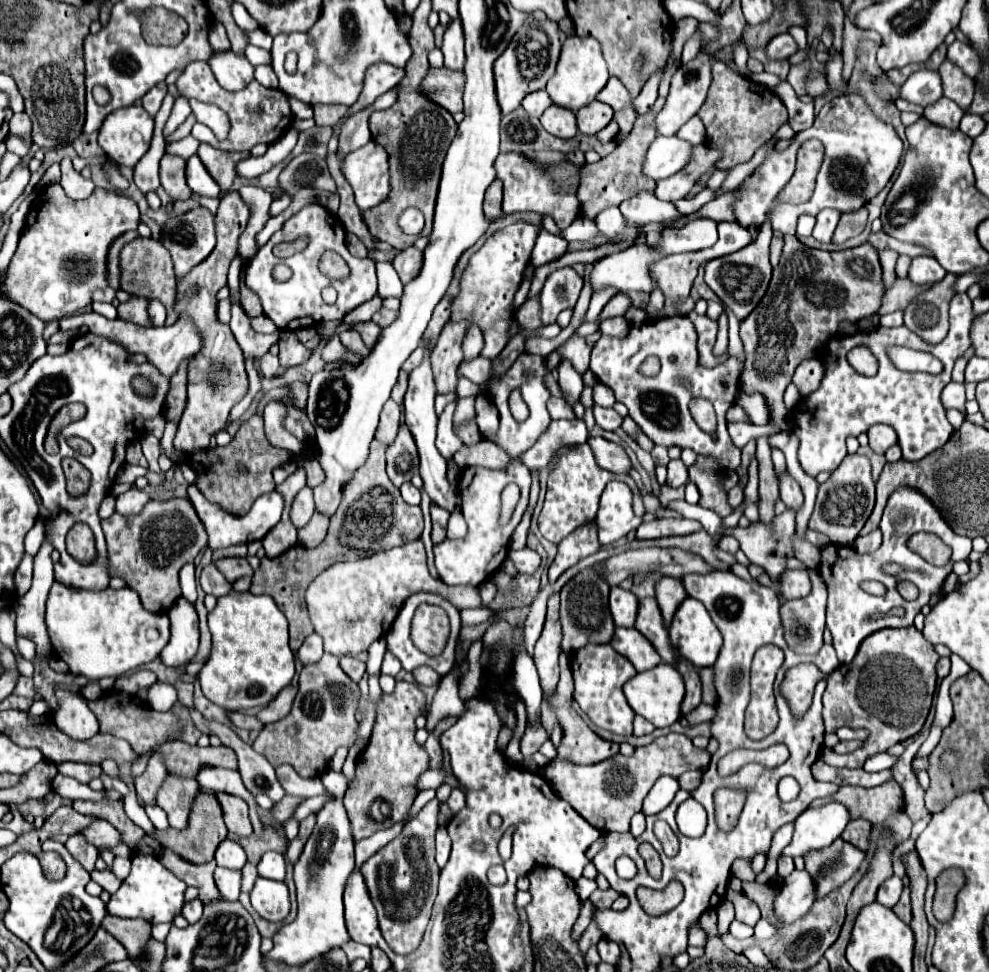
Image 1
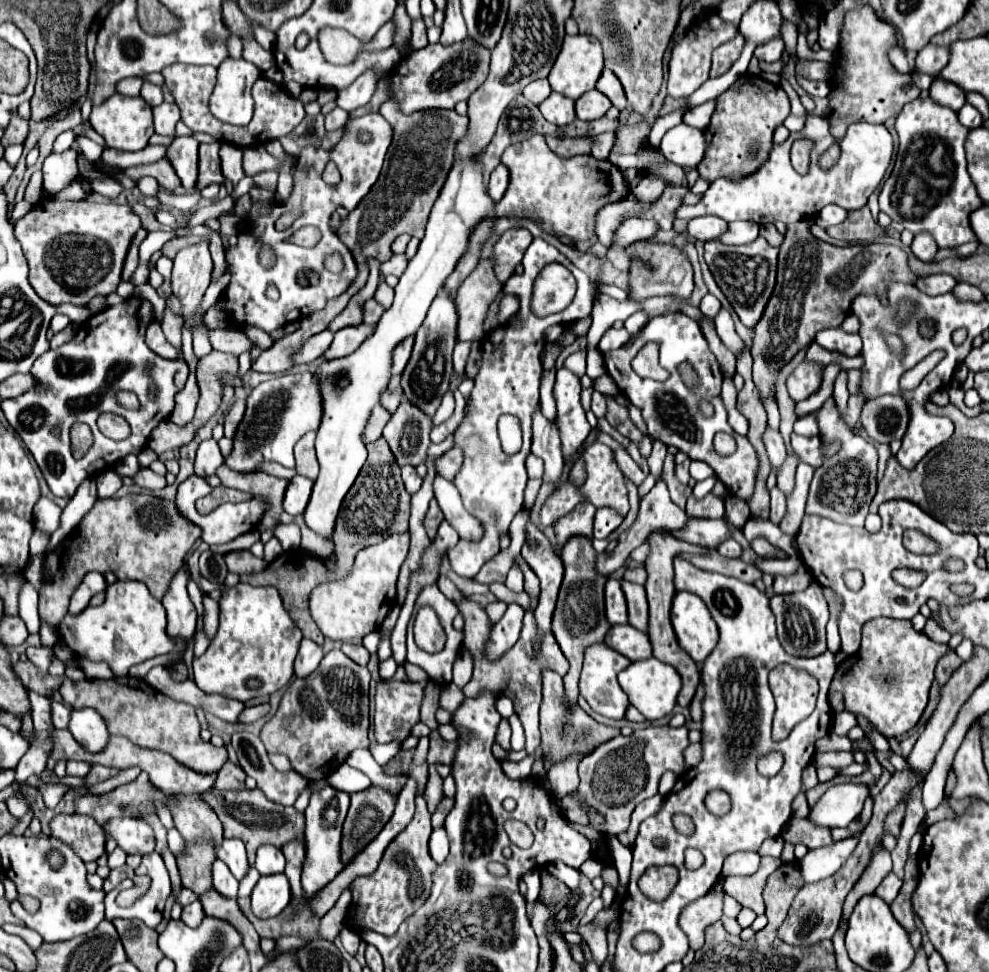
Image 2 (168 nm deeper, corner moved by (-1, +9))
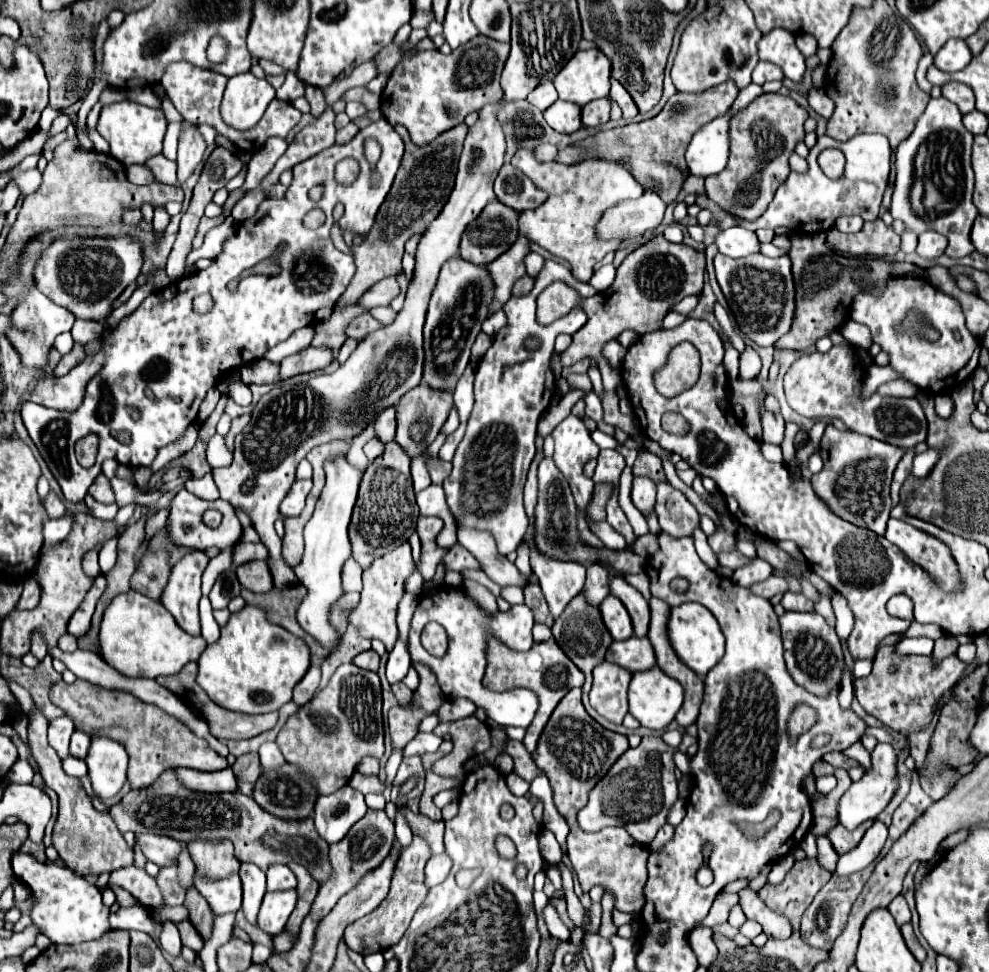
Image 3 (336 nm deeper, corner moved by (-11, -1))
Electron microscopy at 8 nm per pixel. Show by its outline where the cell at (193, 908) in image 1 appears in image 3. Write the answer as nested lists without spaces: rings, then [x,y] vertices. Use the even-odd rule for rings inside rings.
[[[182,921],[178,923],[178,931],[180,931],[180,939],[182,939],[182,945],[190,947],[192,951],[200,951],[204,947],[204,941],[200,939],[200,935],[196,935],[196,929],[188,923],[188,921]]]

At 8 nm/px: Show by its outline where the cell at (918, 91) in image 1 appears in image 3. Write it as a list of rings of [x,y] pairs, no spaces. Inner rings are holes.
[[[948,39],[944,47],[934,55],[934,65],[942,71],[960,71],[972,59],[972,53],[964,39]]]

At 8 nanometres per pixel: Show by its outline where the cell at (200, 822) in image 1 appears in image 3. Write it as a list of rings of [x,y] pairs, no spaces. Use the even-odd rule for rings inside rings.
[[[192,887],[192,889],[188,889],[188,893],[186,893],[184,907],[186,907],[188,913],[190,913],[190,915],[188,915],[188,921],[196,927],[196,931],[200,933],[200,937],[202,937],[204,941],[208,941],[210,935],[212,935],[212,921],[214,921],[214,917],[212,917],[212,911],[210,911],[206,899]]]

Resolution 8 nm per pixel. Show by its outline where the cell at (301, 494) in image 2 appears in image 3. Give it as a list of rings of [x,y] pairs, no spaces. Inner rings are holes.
[[[296,479],[290,487],[290,491],[286,493],[286,497],[282,499],[280,503],[280,513],[284,517],[296,517],[302,513],[304,509],[304,501],[306,501],[306,495],[310,493],[310,487],[312,487],[312,481],[300,481]]]

